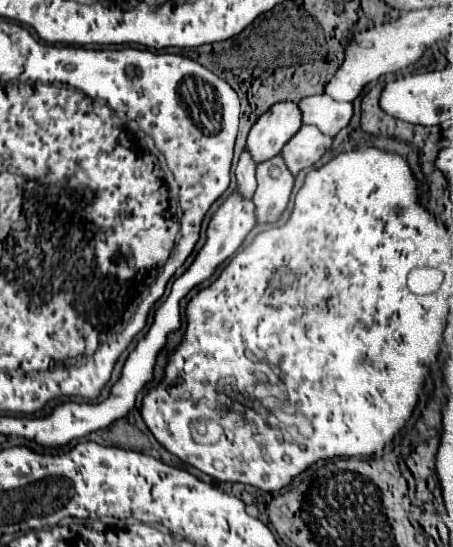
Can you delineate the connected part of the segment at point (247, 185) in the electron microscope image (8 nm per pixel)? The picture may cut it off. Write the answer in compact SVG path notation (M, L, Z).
M245 148L241 158L239 158L239 164L237 164L237 186L241 190L243 196L253 196L255 188L257 188L257 180L255 180L255 162L251 162L253 158L247 154L249 150Z

